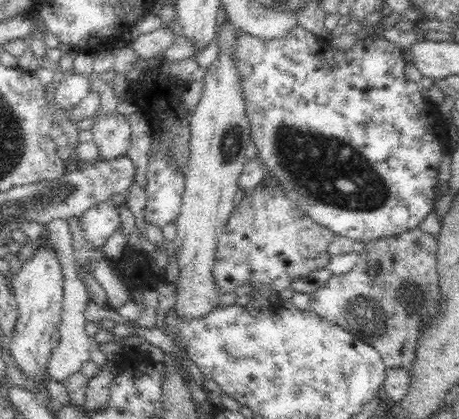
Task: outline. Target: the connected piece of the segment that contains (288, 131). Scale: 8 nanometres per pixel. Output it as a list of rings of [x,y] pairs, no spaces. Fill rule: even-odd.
[[[297,25],[287,37],[283,37],[283,39],[271,39],[271,41],[265,41],[263,39],[259,39],[257,37],[253,37],[248,33],[243,32],[240,28],[237,29],[239,32],[239,41],[237,41],[237,47],[233,47],[233,60],[237,62],[237,70],[239,70],[239,78],[241,78],[241,86],[243,86],[243,96],[245,96],[245,112],[251,124],[252,130],[252,139],[255,142],[255,146],[257,146],[257,156],[265,166],[267,166],[267,173],[273,174],[277,180],[279,180],[279,186],[283,188],[283,192],[293,200],[293,202],[297,203],[297,207],[301,208],[301,210],[307,212],[307,215],[317,224],[321,224],[325,227],[328,227],[329,230],[335,232],[335,235],[345,235],[345,237],[351,237],[355,241],[361,240],[363,243],[367,243],[373,241],[374,239],[384,238],[390,235],[395,235],[412,227],[418,226],[419,223],[422,222],[424,217],[430,211],[433,205],[433,187],[435,187],[437,175],[437,167],[439,167],[439,162],[441,161],[441,153],[443,149],[441,149],[441,141],[439,139],[427,139],[427,133],[433,133],[433,135],[437,135],[437,131],[433,129],[433,127],[429,127],[427,125],[427,117],[431,115],[431,111],[429,111],[429,107],[427,107],[427,102],[421,96],[421,88],[418,82],[411,81],[404,74],[404,67],[407,61],[404,58],[403,49],[395,46],[392,42],[389,42],[385,37],[384,38],[373,38],[367,37],[363,39],[359,39],[349,51],[333,51],[333,48],[330,46],[328,40],[321,39],[315,33],[311,33],[306,29],[303,29],[301,26]]]

